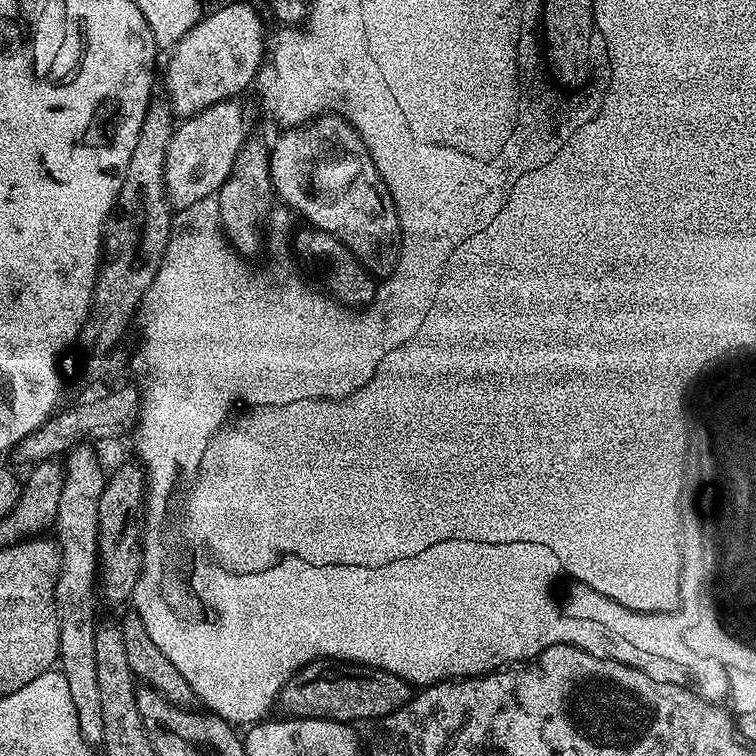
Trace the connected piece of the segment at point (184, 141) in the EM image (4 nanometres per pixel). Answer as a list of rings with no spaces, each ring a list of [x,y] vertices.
[[[235,99],[223,100],[206,110],[202,110],[196,116],[187,117],[175,129],[173,137],[170,138],[169,148],[165,152],[165,194],[168,203],[173,209],[188,208],[199,200],[215,197],[220,187],[230,176],[230,170],[234,164],[234,158],[238,150],[242,150],[244,141],[249,139],[248,120],[244,117],[242,109],[236,105]]]

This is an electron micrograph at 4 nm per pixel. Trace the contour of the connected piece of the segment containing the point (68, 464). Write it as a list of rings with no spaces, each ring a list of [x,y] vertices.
[[[88,444],[75,445],[63,457],[62,496],[58,498],[58,512],[54,521],[54,539],[60,549],[60,575],[56,577],[56,613],[60,623],[58,668],[66,678],[66,686],[70,686],[70,702],[74,702],[82,738],[88,744],[100,746],[103,742],[102,707],[98,698],[94,658],[98,616],[92,609],[92,591],[98,588],[98,502],[102,498],[106,468],[104,472],[99,458],[90,447],[84,445]]]

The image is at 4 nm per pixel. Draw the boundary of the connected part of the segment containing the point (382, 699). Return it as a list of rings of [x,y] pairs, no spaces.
[[[328,660],[328,714],[326,720],[337,720],[343,724],[352,724],[356,720],[379,722],[394,714],[410,699],[410,685],[398,674],[386,670],[367,668],[364,664]]]

